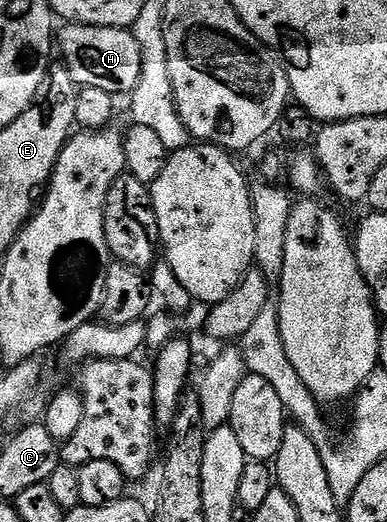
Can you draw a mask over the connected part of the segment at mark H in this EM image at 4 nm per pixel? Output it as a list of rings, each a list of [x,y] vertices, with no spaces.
[[[79,22],[62,28],[57,34],[57,54],[63,57],[62,65],[69,68],[79,87],[101,88],[116,96],[130,95],[137,88],[137,80],[141,78],[141,46],[130,29],[82,26]]]

